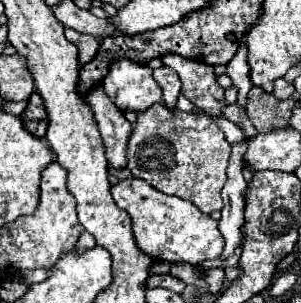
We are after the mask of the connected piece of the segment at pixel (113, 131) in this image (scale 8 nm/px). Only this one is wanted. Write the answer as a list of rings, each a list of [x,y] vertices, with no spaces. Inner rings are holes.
[[[102,85],[94,87],[90,95],[86,95],[92,105],[94,117],[98,121],[98,129],[106,147],[106,159],[112,167],[120,169],[126,165],[126,143],[132,131],[132,125],[124,117],[124,113],[110,101],[110,97],[102,91]]]

